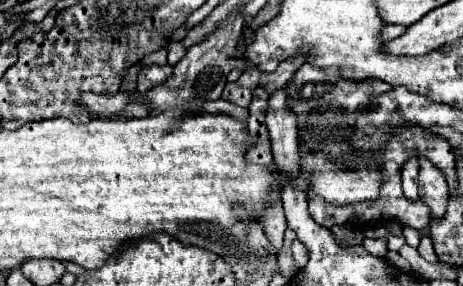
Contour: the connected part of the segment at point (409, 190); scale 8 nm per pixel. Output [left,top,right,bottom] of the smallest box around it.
[402,158,420,200]

